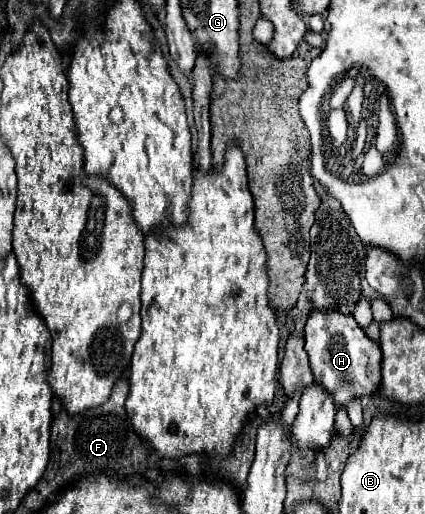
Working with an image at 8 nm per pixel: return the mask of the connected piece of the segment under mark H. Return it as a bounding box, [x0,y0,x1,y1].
[305,309,381,405]

